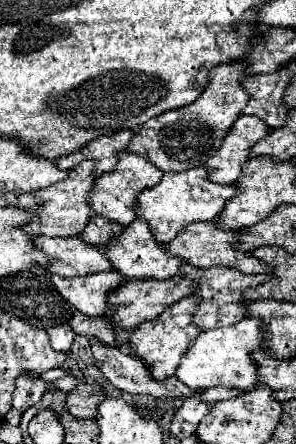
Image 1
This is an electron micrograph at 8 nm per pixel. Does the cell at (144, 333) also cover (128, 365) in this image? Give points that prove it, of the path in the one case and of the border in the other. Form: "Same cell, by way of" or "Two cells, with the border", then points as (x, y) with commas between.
Two cells, with the border (128, 353), (144, 362), (152, 379), (161, 381), (165, 380), (165, 378), (174, 378)

